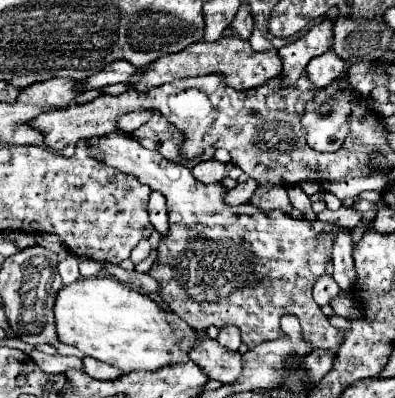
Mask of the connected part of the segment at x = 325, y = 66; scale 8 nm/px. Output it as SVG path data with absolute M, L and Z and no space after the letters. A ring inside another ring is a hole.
M330 51L314 57L314 61L310 61L310 65L306 67L306 75L314 83L316 89L324 89L336 77L340 77L344 71L346 71L344 61L340 57L336 57L336 53L330 53Z

